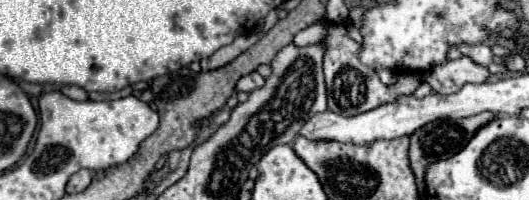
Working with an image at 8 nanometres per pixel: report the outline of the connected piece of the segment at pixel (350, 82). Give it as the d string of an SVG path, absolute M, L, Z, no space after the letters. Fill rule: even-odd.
M343 30L329 32L325 42L327 42L327 50L325 50L323 66L325 66L327 102L329 102L329 110L335 112L335 114L355 116L355 114L367 112L371 108L377 108L377 106L385 104L385 102L393 102L401 94L413 94L415 88L421 82L417 76L401 76L395 84L385 86L379 80L377 72L373 72L373 68L369 68L369 66L365 66L357 60L357 52L361 52L361 44L353 42Z

